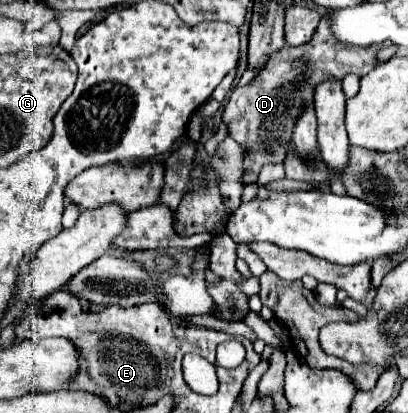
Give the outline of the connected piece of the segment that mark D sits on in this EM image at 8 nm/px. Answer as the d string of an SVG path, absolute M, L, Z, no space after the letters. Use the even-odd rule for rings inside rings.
M323 18L315 30L311 42L291 48L285 46L269 56L261 72L245 86L233 88L229 102L223 110L223 124L227 124L229 136L235 138L245 150L243 156L243 182L255 182L259 170L265 164L279 164L287 158L287 146L291 144L291 134L297 118L305 112L307 104L315 100L315 88L325 80L341 80L347 74L357 74L363 78L373 70L377 62L377 52L385 44L375 44L367 48L343 46L331 38L327 30L327 20Z

